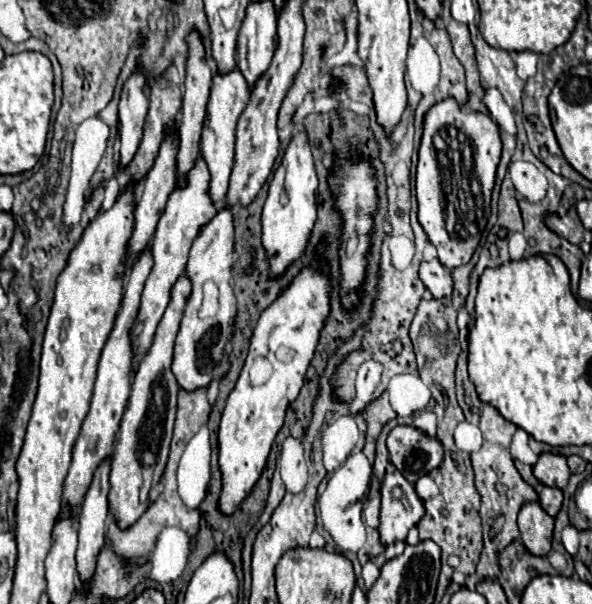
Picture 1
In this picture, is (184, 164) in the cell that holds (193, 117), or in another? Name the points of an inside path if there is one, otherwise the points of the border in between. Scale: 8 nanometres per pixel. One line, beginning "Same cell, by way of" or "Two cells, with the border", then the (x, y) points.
Same cell, by way of (187, 141)

